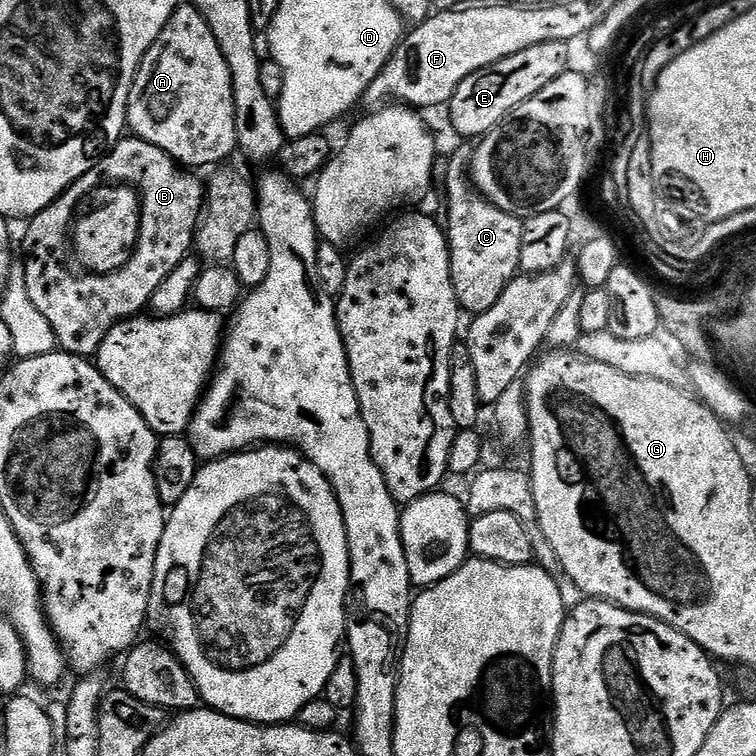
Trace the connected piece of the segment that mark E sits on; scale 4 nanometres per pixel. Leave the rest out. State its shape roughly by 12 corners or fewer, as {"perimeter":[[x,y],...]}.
{"perimeter":[[564,44],[530,46],[478,70],[447,105],[482,138],[566,71]]}

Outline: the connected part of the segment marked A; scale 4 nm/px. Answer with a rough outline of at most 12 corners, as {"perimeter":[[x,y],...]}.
{"perimeter":[[190,2],[146,50],[131,135],[201,170],[237,151],[230,66]]}

